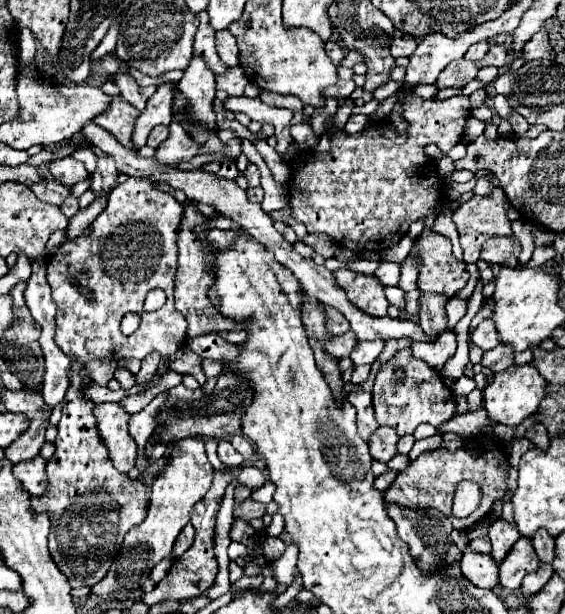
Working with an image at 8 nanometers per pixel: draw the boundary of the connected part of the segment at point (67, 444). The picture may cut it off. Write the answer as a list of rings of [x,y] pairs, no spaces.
[[[80,361],[70,363],[70,389],[64,397],[62,407],[62,419],[58,423],[58,437],[54,441],[56,453],[48,461],[48,487],[44,495],[32,497],[32,509],[42,511],[50,517],[52,529],[50,529],[50,553],[56,563],[56,567],[68,577],[72,587],[92,587],[96,585],[106,571],[110,569],[116,553],[122,547],[122,539],[126,531],[130,531],[134,525],[144,521],[148,513],[148,487],[142,479],[130,479],[128,475],[116,471],[116,467],[110,461],[108,449],[104,447],[104,441],[100,439],[96,417],[94,417],[94,401],[86,399],[84,389],[92,383],[88,377],[86,365]]]

